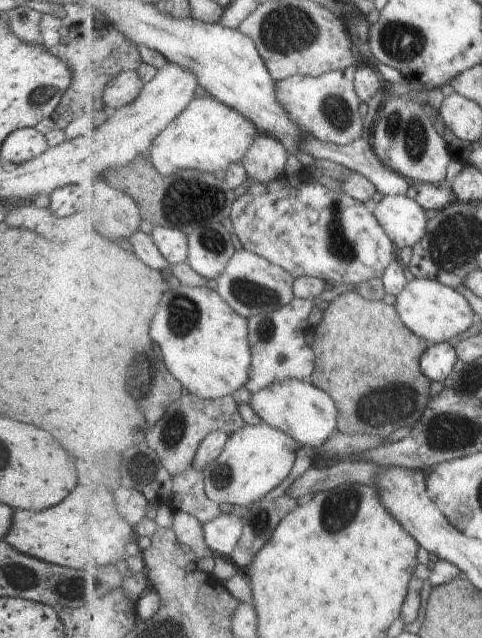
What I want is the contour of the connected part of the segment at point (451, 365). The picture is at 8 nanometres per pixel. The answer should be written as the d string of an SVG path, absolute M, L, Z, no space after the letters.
M435 343L422 358L423 370L433 380L446 381L454 371L461 357L454 343Z

